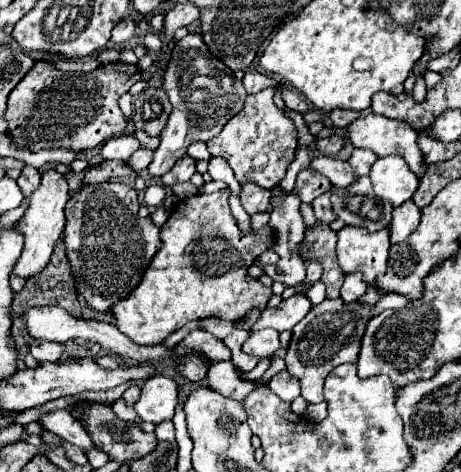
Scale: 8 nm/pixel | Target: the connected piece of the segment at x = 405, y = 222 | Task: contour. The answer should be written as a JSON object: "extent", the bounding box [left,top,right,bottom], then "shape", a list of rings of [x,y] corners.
{"extent":[391,200,421,244],"shape":[[[407,200],[403,206],[397,206],[393,210],[393,220],[391,220],[391,244],[397,244],[405,238],[409,238],[411,232],[419,226],[421,220],[421,210],[415,206],[413,200]]]}

